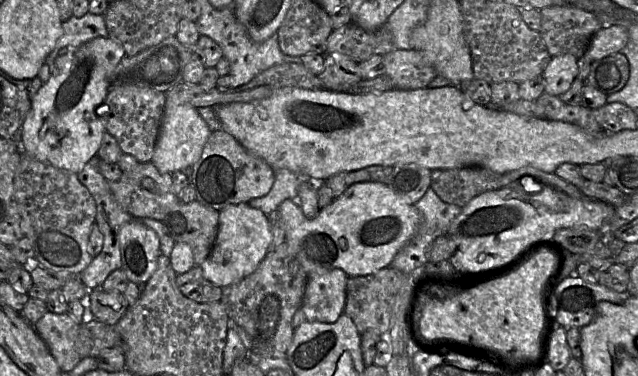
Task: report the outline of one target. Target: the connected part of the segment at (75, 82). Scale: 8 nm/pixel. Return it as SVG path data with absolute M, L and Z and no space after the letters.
M99 37L79 47L72 55L72 59L58 70L58 74L51 76L47 82L43 83L31 98L31 108L22 124L18 138L22 153L76 174L90 159L97 156L106 131L103 119L96 114L96 109L104 103L111 88L111 75L125 56L124 49L109 37Z

